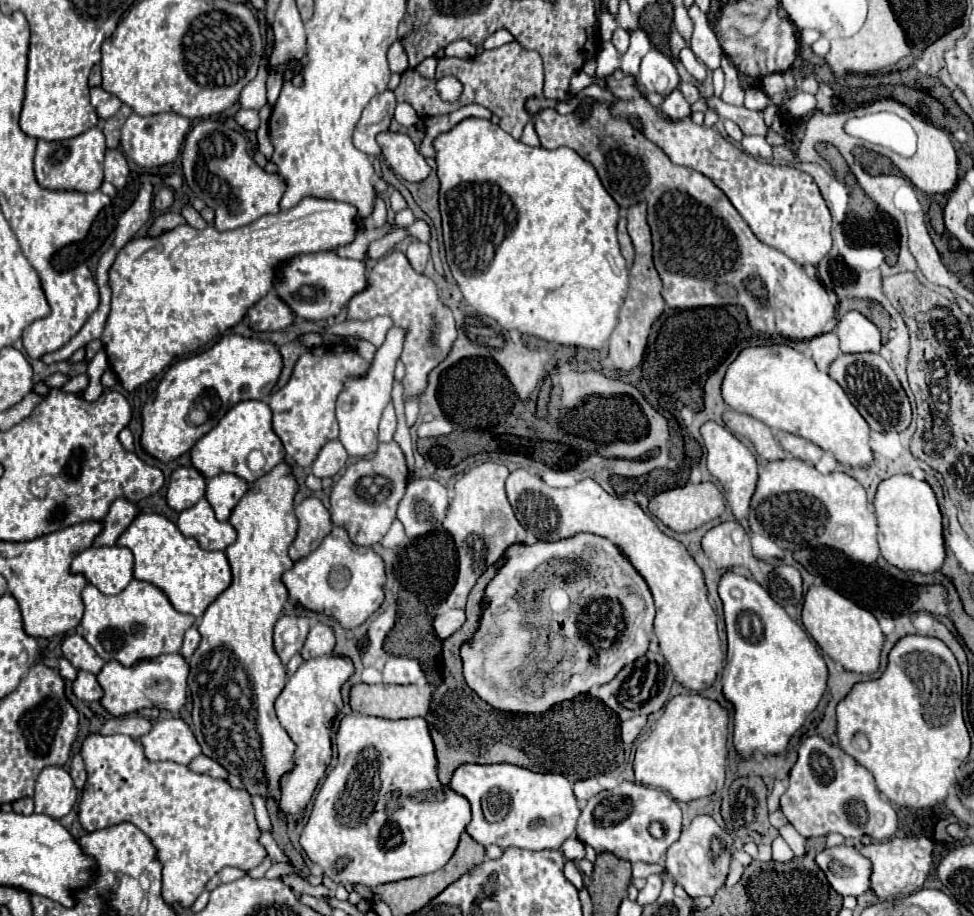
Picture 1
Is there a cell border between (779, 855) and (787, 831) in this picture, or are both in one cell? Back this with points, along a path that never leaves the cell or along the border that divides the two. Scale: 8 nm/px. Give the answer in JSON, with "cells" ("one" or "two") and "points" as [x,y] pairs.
{"cells":"two","points":[[780,837],[782,837],[790,845],[790,848],[794,851],[795,857]]}

